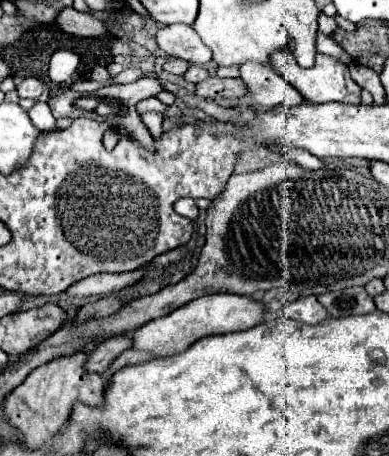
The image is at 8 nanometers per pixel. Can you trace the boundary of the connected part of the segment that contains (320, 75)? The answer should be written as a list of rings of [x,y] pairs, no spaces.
[[[282,48],[272,54],[272,66],[278,70],[308,102],[312,104],[324,104],[324,102],[344,102],[344,104],[358,104],[360,102],[360,86],[350,78],[348,66],[338,62],[336,58],[330,58],[328,54],[318,52],[316,62],[312,68],[300,68],[294,54],[288,48]]]

